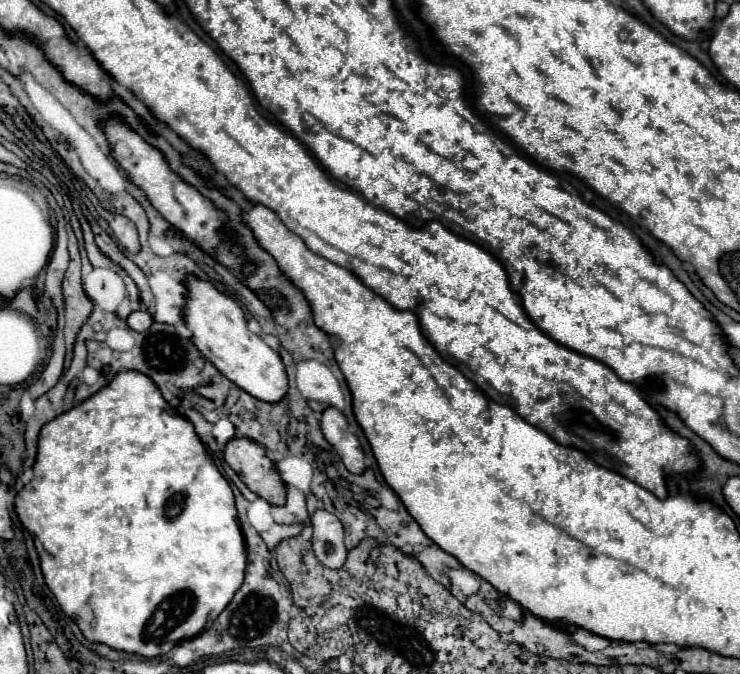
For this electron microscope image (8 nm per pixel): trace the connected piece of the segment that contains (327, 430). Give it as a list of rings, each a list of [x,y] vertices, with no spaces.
[[[333,406],[325,408],[321,414],[321,430],[327,442],[335,448],[335,452],[341,456],[345,468],[353,474],[361,474],[365,470],[365,456],[359,446],[359,440],[355,434],[347,430],[347,418],[343,412],[333,410]]]

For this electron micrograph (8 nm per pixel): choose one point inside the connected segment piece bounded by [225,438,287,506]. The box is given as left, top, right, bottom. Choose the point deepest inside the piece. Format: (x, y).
(247, 458)

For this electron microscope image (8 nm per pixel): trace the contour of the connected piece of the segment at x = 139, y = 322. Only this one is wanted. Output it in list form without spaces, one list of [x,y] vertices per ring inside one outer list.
[[[137,310],[127,318],[127,324],[135,332],[141,332],[141,330],[147,330],[153,324],[153,316],[147,310]]]

